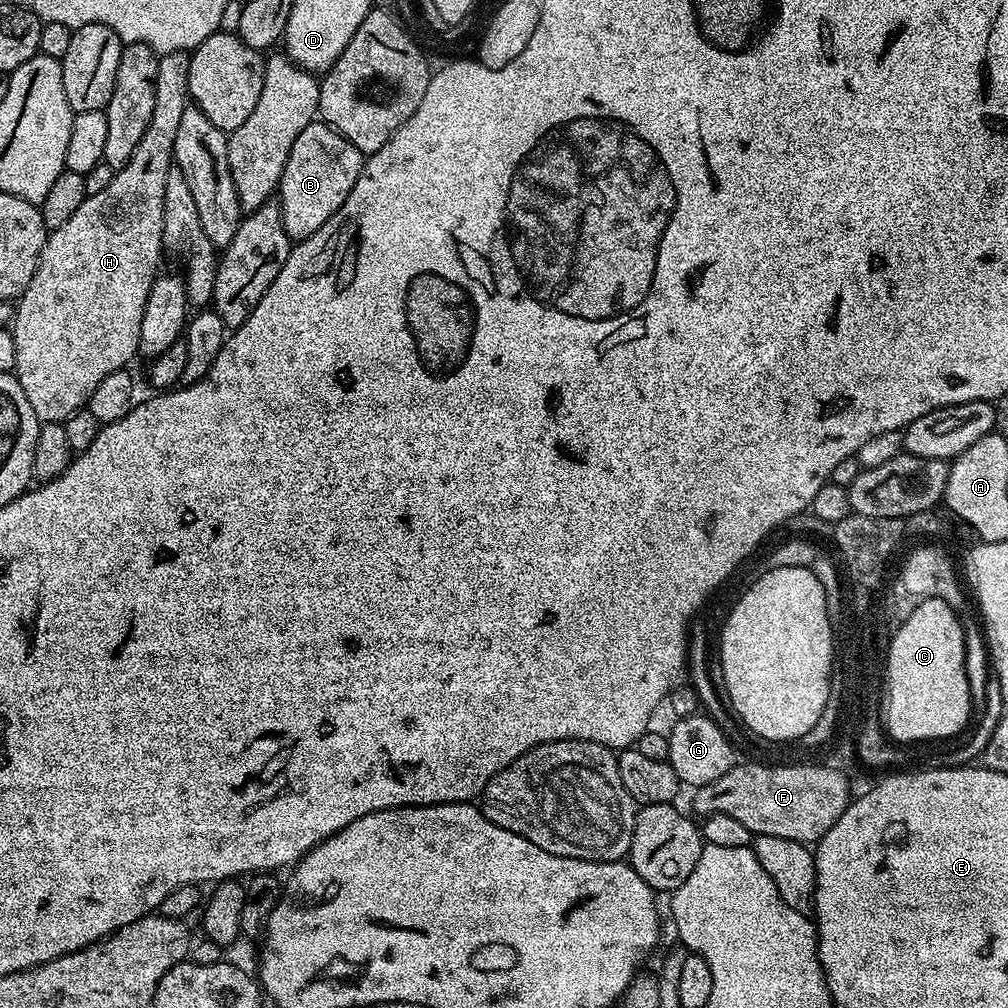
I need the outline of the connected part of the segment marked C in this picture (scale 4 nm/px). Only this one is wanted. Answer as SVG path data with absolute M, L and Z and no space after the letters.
M938 598L921 600L913 608L916 609L904 621L899 621L889 642L888 696L882 712L887 735L901 745L911 740L959 737L960 731L969 727L968 715L972 712L972 692L964 669L964 628L956 617L957 609Z

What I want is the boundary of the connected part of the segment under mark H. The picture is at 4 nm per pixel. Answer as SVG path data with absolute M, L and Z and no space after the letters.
M166 52L157 59L156 73L154 74L154 111L150 114L150 126L146 126L138 146L134 146L128 161L113 171L110 186L106 186L106 190L101 190L98 194L85 196L82 206L78 206L78 210L74 210L73 216L65 224L51 229L45 235L44 245L38 258L38 266L34 270L34 278L30 278L30 286L26 286L26 290L20 295L19 300L15 301L14 319L10 325L10 331L14 338L14 350L16 351L14 375L26 394L26 402L30 402L34 414L43 423L58 424L70 419L75 412L81 411L87 405L90 394L94 394L98 382L102 382L102 378L106 378L106 374L114 374L127 369L128 363L134 358L137 359L140 350L142 314L146 310L146 298L150 298L152 283L156 281L156 277L161 271L160 256L162 257L164 252L164 199L166 198L166 178L174 166L172 158L174 134L178 134L182 110L190 107L188 94L190 62L188 58L189 53L186 52Z

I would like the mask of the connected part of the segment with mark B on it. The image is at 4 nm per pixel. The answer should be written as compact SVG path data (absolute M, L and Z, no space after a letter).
M314 122L294 138L290 154L286 158L286 170L282 170L278 203L282 210L282 226L289 240L299 242L310 238L344 205L358 174L364 168L366 156L354 147L342 134L323 122Z

